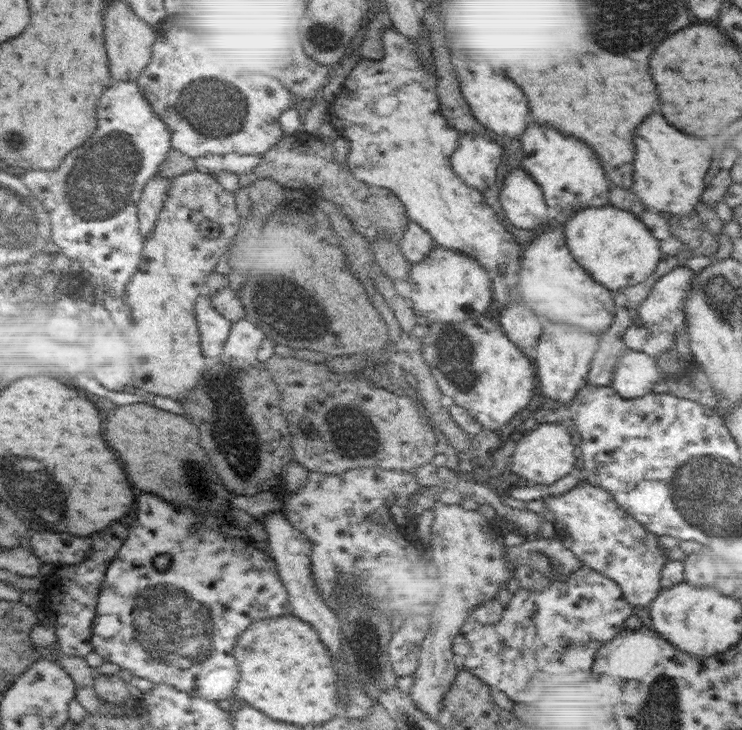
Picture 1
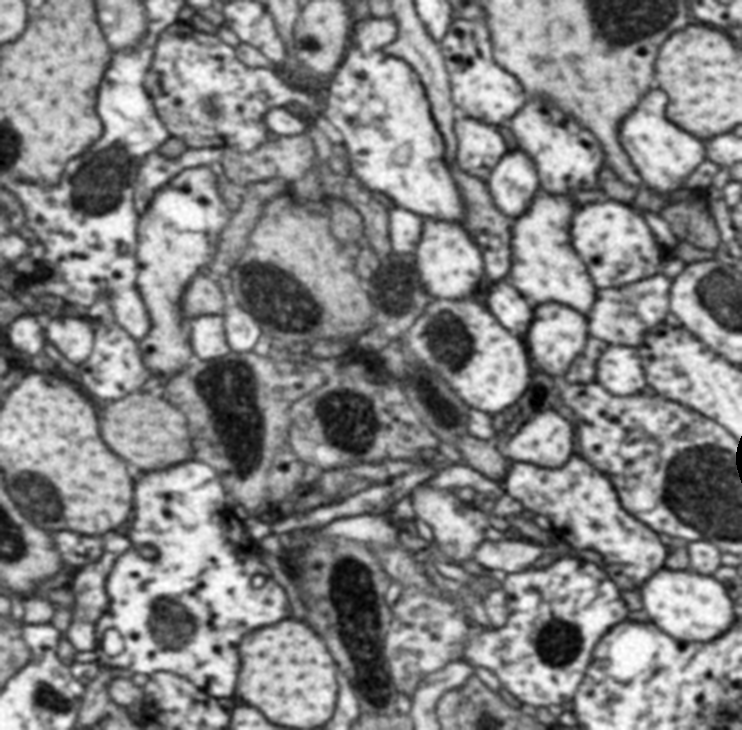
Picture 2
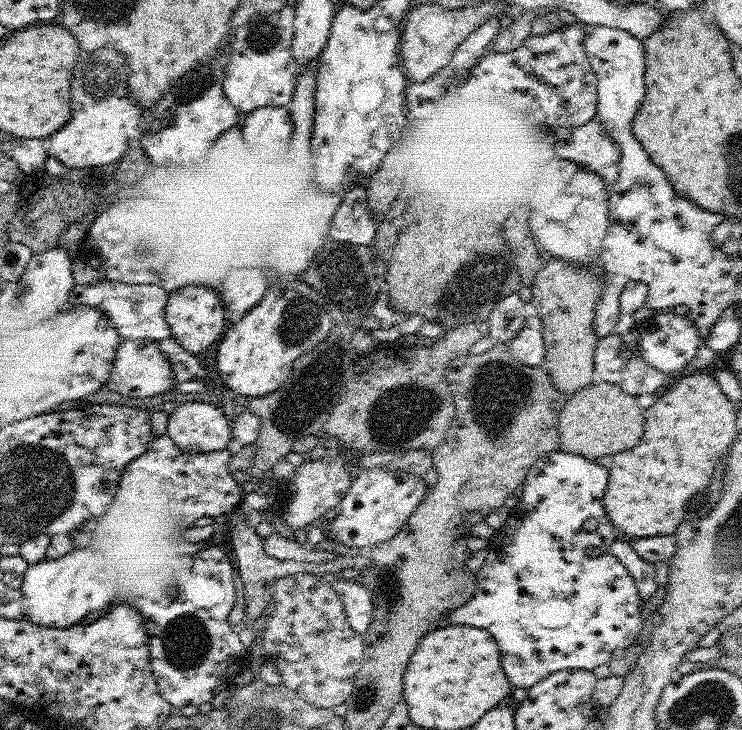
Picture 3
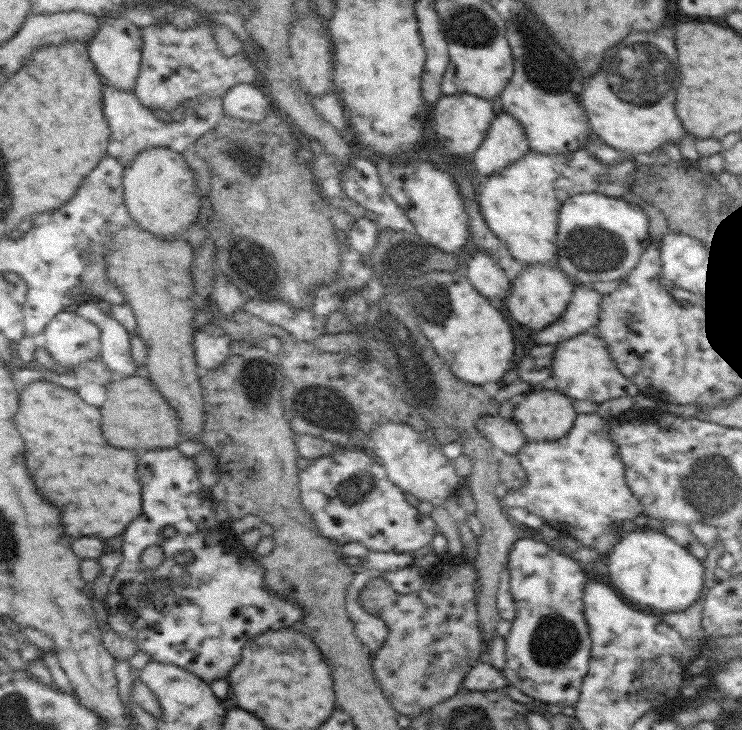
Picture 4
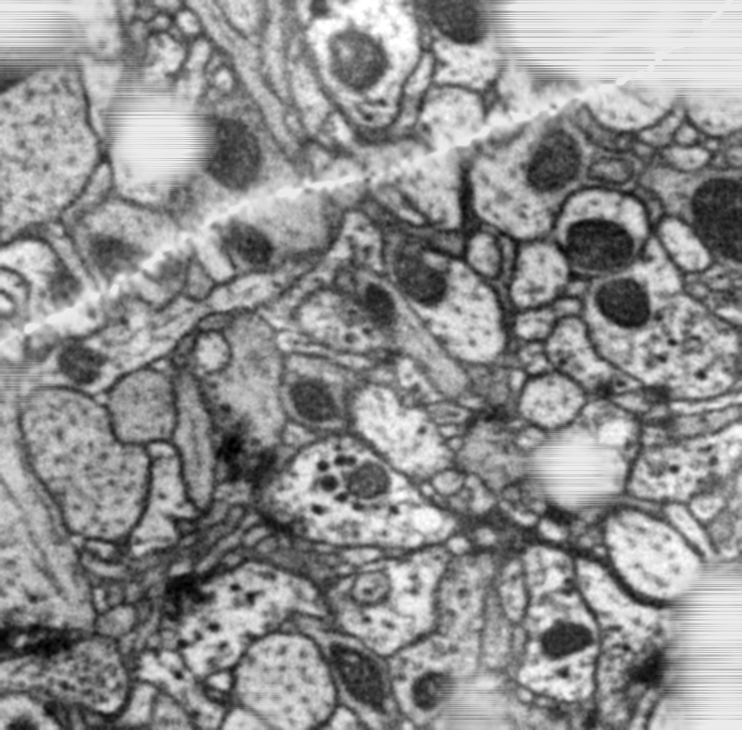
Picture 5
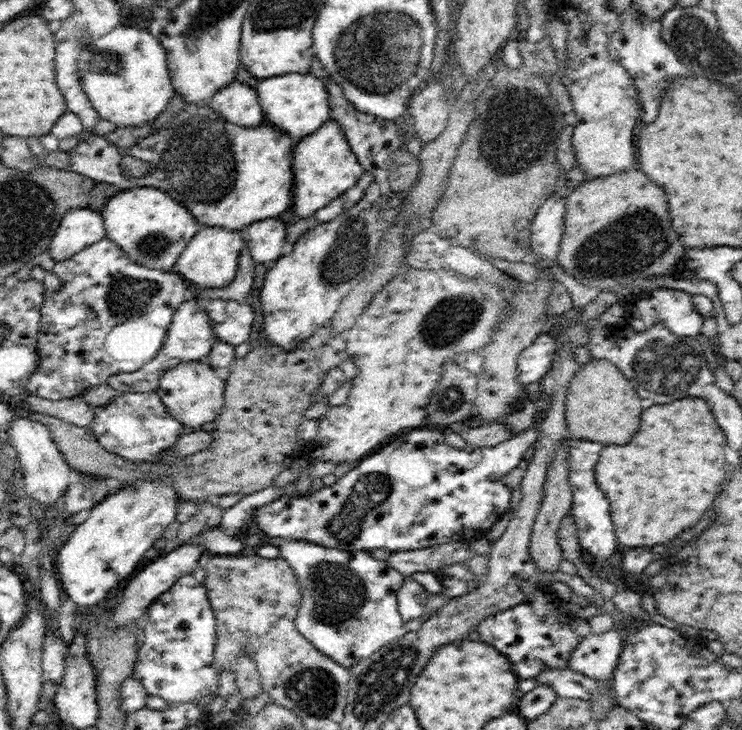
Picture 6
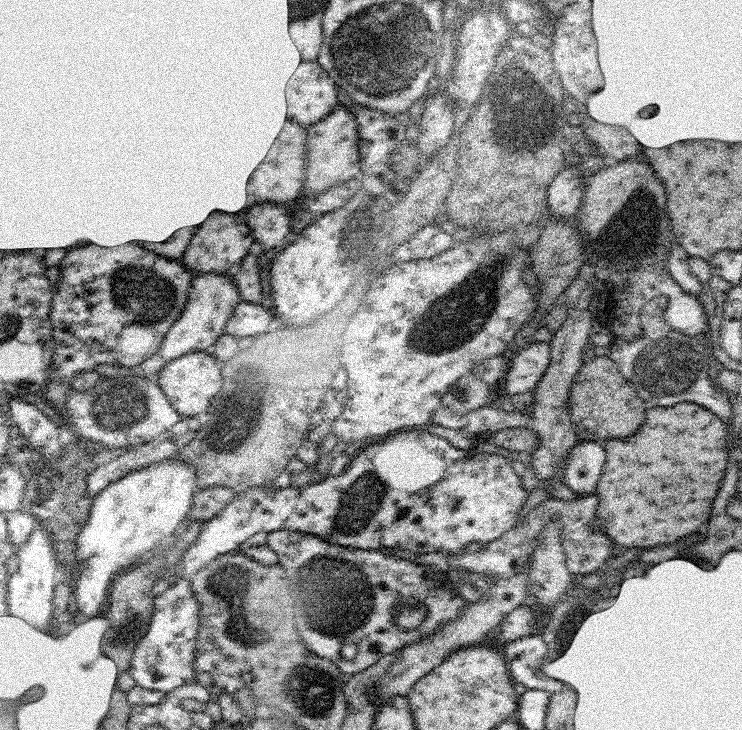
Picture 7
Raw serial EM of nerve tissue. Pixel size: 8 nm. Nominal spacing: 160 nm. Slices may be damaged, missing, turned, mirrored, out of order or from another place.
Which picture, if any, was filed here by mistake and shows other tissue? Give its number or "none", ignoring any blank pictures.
none

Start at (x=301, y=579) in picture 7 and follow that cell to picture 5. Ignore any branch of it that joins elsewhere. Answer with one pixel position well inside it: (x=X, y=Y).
(x=410, y=611)

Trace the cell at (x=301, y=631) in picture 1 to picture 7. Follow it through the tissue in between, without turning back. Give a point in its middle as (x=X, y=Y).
(x=458, y=704)

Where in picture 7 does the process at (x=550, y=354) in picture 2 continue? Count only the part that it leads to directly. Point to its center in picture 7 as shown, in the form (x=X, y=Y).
(x=222, y=240)

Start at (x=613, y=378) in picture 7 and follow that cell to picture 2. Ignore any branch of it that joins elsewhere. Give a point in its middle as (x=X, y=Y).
(x=147, y=432)

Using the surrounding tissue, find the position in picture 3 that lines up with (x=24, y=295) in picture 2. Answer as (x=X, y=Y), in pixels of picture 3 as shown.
(x=717, y=295)

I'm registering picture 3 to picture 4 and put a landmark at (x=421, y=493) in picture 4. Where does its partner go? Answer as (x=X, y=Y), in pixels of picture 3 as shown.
(x=320, y=493)

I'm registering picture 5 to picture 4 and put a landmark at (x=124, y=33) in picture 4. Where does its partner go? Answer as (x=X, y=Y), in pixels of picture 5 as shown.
(x=118, y=36)

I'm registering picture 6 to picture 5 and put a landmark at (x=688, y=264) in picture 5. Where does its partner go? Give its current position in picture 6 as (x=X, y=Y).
(x=59, y=267)

